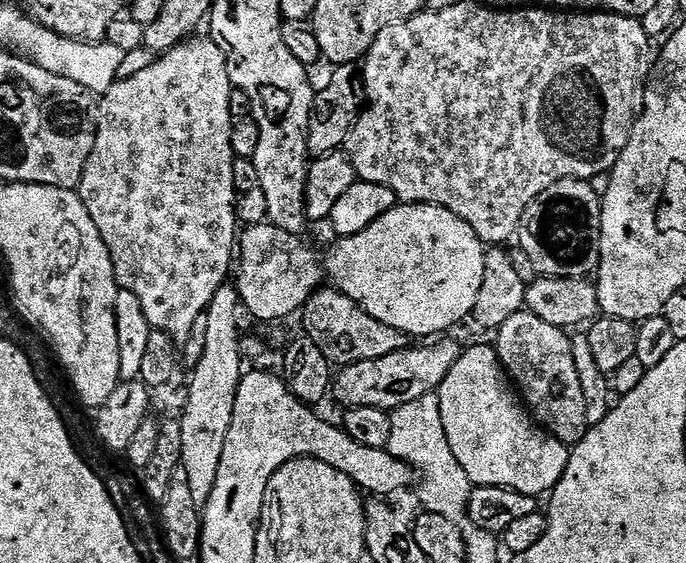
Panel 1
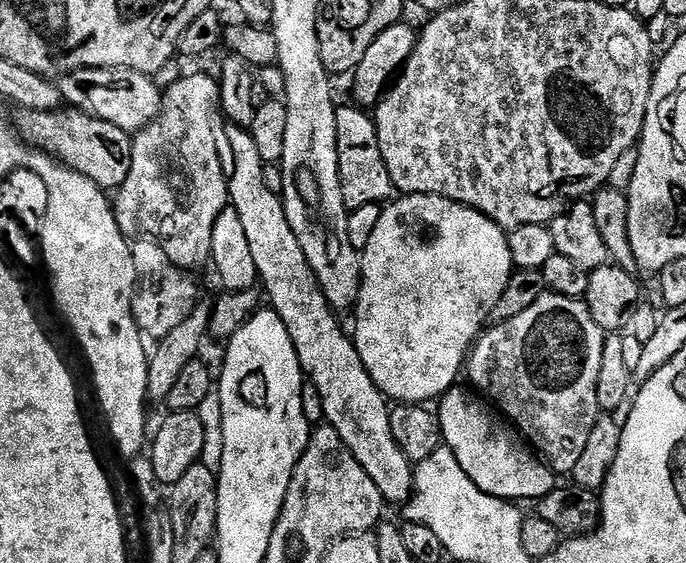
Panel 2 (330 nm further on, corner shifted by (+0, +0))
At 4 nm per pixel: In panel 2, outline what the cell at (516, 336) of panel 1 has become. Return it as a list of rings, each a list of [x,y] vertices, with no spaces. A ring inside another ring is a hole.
[[[545,294],[530,310],[493,323],[472,345],[466,361],[466,376],[472,379],[471,387],[511,421],[540,459],[557,474],[570,474],[574,466],[578,466],[590,439],[590,430],[594,430],[594,422],[602,414],[597,393],[605,337],[583,300]]]

